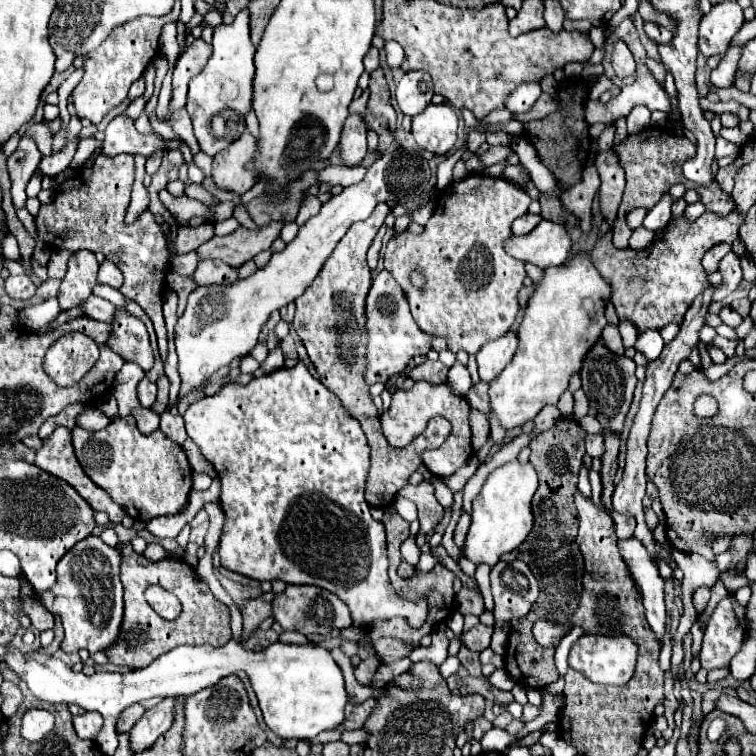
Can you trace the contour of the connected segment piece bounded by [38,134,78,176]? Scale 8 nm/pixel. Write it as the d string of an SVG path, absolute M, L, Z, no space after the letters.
M68 134L68 137L69 140L66 146L60 152L50 154L50 156L46 156L46 158L40 160L40 164L38 164L40 176L56 176L56 174L64 172L70 166L72 158L76 154L78 137L71 136L70 134Z

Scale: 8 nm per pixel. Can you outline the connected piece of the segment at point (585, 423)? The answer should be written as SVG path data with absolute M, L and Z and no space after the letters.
M584 416L582 420L580 420L580 424L582 424L582 428L588 432L588 434L602 434L602 426L600 426L600 422L594 418L594 416Z

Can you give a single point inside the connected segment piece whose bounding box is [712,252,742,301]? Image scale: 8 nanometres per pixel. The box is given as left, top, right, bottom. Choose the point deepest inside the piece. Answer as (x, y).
(730, 266)

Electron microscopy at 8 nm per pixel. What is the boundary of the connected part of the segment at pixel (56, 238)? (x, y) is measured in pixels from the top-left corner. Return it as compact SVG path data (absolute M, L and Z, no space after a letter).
M118 154L118 156L98 156L96 164L92 166L90 178L86 178L80 186L70 192L56 194L52 204L40 208L36 218L38 222L38 238L48 248L60 250L90 250L102 252L110 262L114 262L122 274L124 284L120 292L138 302L146 316L152 320L158 348L162 360L166 360L166 326L162 316L162 292L166 288L166 272L170 270L168 260L168 242L158 226L154 216L138 216L132 224L126 224L124 216L130 206L130 190L134 184L134 158L132 154Z

